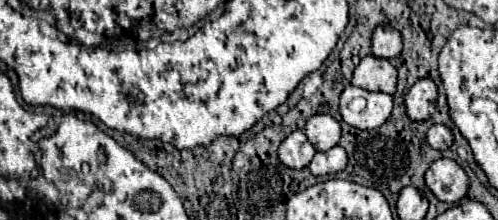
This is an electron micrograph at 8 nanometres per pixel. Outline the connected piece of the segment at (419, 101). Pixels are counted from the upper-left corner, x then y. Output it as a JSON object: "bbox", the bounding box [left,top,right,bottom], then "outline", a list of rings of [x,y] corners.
{"bbox":[405,78,437,122],"outline":[[[423,78],[411,86],[405,96],[405,110],[411,120],[423,122],[427,120],[437,106],[437,86],[435,82]]]}

